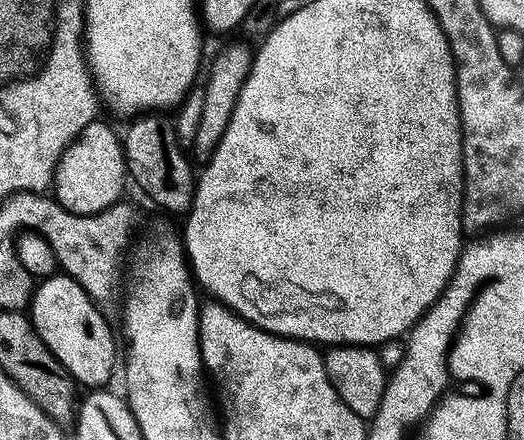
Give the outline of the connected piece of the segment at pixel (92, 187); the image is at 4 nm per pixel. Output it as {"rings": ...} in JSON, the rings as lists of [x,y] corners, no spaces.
{"rings":[[[96,118],[79,132],[77,139],[62,152],[54,168],[52,193],[54,199],[70,213],[92,216],[103,212],[120,201],[125,182],[127,164],[124,158],[122,141],[118,133]]]}

